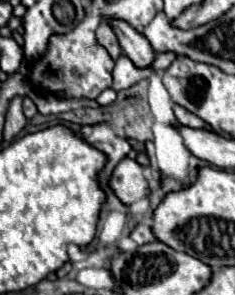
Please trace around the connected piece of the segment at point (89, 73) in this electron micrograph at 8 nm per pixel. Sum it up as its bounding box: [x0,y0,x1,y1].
[31,17,113,99]

